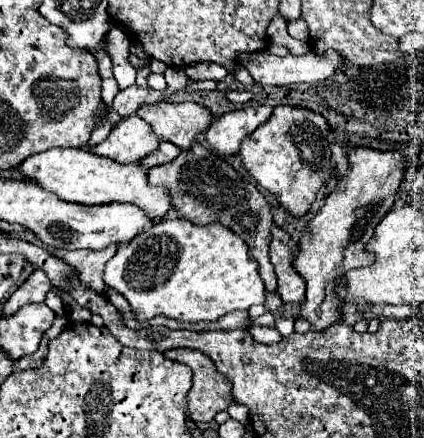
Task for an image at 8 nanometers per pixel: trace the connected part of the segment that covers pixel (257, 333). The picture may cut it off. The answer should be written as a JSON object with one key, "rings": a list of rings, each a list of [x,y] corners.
{"rings":[[[254,326],[250,332],[262,344],[272,344],[280,340],[280,332],[274,326]]]}

